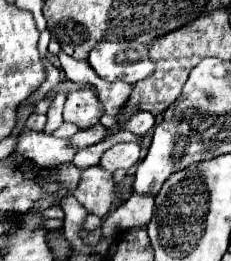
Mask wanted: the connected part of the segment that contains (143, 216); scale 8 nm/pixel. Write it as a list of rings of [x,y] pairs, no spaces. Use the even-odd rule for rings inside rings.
[[[132,193],[124,203],[120,203],[102,223],[102,237],[118,235],[128,227],[146,225],[152,217],[154,195],[152,193]]]

